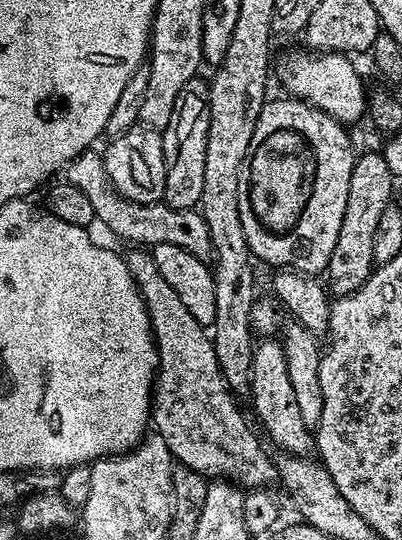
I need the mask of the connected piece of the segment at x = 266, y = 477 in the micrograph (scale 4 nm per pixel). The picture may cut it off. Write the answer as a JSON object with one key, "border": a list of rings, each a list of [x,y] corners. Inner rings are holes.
{"border":[[[135,247],[130,251],[132,253],[126,254],[125,260],[131,278],[143,297],[149,315],[151,333],[155,336],[155,350],[159,353],[159,367],[155,374],[151,407],[154,432],[159,433],[161,439],[165,439],[165,447],[171,449],[172,458],[178,464],[197,471],[202,477],[226,479],[238,483],[247,491],[274,486],[277,481],[274,460],[269,453],[267,457],[262,443],[259,442],[260,434],[258,432],[255,434],[247,426],[247,421],[243,418],[238,403],[235,402],[238,400],[229,392],[227,380],[224,379],[221,367],[217,363],[215,342],[209,336],[208,330],[201,323],[197,323],[193,315],[189,315],[189,310],[181,304],[181,299],[177,299],[173,287],[165,283],[161,271],[157,271],[157,263],[153,263],[151,252],[143,247]]]}

